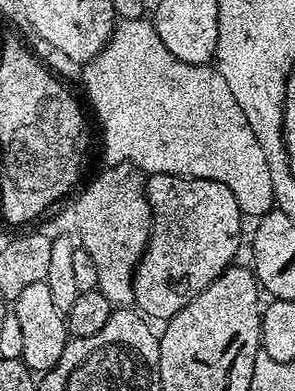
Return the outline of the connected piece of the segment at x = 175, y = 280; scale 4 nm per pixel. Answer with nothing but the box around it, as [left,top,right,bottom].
[133,174,244,320]

